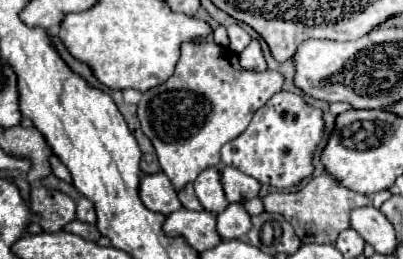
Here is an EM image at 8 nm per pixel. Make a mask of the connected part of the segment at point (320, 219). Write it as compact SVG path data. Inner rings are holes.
M329 173L313 177L301 191L297 193L271 193L263 199L265 211L283 215L295 229L301 243L335 243L337 235L349 227L349 215L357 207L371 205L367 195L355 193L343 187Z

